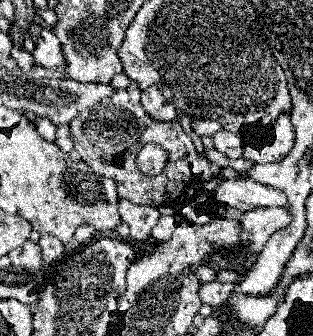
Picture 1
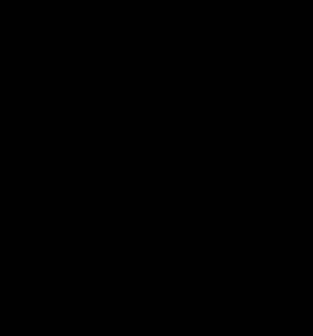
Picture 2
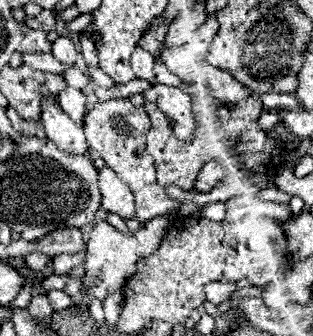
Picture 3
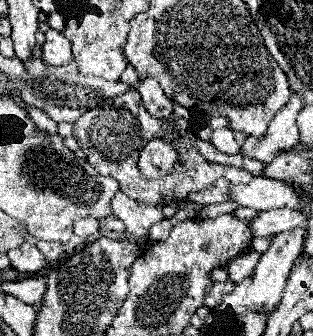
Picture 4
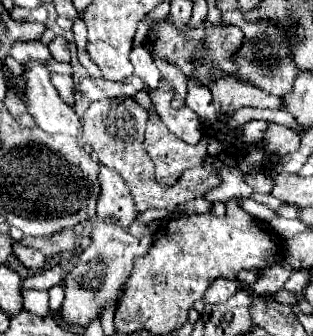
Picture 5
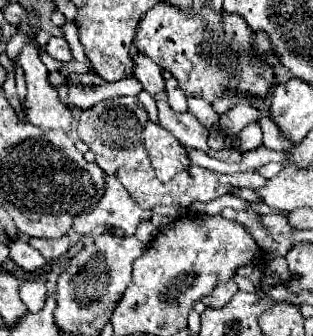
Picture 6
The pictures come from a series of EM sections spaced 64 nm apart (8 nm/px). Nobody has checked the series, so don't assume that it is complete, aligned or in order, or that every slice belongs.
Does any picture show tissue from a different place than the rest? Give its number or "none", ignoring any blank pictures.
none

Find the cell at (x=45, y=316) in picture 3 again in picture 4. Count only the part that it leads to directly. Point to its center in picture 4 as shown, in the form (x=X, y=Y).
(x=31, y=291)

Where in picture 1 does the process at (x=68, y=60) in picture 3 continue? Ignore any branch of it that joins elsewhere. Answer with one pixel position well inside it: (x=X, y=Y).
(x=49, y=55)

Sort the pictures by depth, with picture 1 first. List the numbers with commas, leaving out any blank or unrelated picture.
1, 4, 6, 5, 3

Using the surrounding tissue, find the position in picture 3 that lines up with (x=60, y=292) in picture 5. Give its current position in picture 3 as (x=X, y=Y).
(x=62, y=296)

